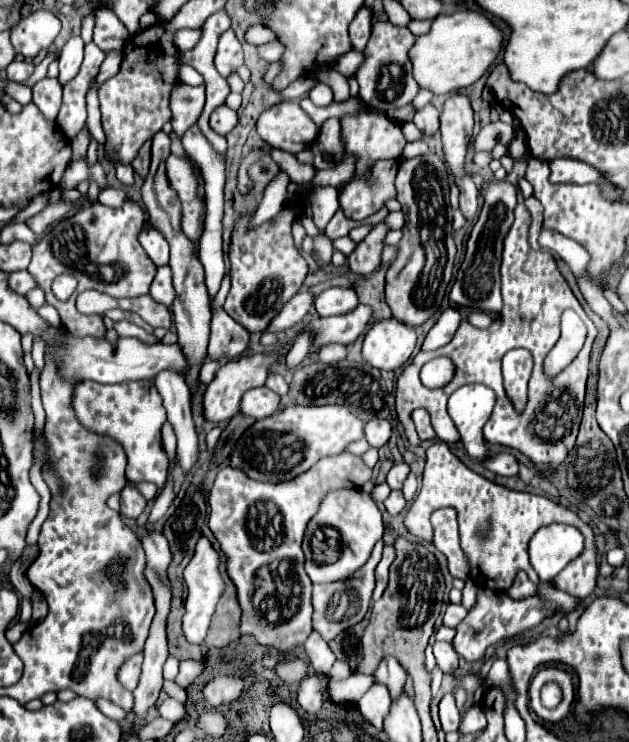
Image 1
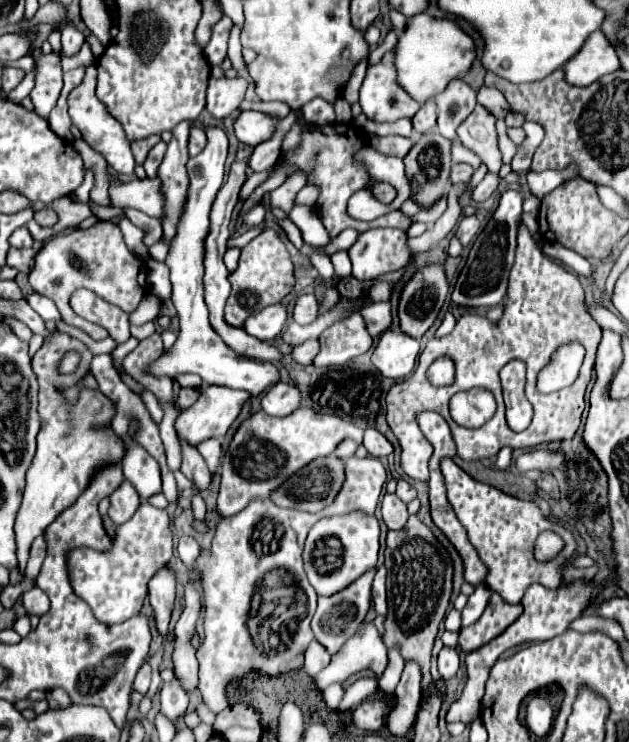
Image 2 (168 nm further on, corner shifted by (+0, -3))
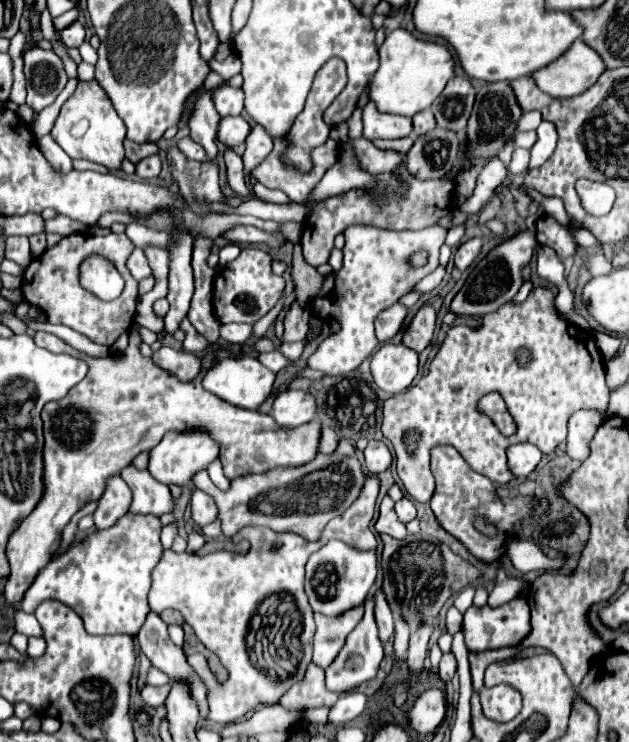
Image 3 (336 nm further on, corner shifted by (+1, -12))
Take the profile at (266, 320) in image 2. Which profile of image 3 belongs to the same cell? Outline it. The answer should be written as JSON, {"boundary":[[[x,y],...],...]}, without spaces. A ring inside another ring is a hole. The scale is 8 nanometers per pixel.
{"boundary":[[[222,324],[220,336],[230,344],[246,344],[254,334],[252,324]]]}

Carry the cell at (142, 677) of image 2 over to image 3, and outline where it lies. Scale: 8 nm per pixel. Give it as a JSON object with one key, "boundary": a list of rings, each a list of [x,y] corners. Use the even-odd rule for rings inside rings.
{"boundary":[[[170,684],[158,686],[158,688],[156,688],[156,686],[146,686],[146,688],[142,690],[142,700],[144,700],[146,704],[158,708],[158,706],[164,704],[164,700],[166,700],[166,696],[168,696],[168,690],[170,690]]]}

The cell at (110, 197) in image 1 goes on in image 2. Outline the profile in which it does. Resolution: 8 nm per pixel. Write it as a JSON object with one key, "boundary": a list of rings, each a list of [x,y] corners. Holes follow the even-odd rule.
{"boundary":[[[127,209],[127,213],[125,213],[125,215],[131,219],[131,223],[133,223],[133,225],[137,225],[137,227],[145,233],[143,243],[145,243],[147,247],[155,245],[155,243],[161,239],[163,231],[161,231],[161,223],[159,223],[157,219],[151,219],[149,215],[143,215],[143,213],[135,211],[135,209]]]}

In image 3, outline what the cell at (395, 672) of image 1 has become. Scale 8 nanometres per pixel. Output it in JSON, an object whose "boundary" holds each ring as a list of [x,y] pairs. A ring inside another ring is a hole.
{"boundary":[[[368,598],[364,602],[364,608],[366,608],[364,618],[350,632],[350,636],[346,638],[346,644],[340,650],[340,654],[336,656],[336,660],[326,668],[326,688],[330,692],[336,692],[336,694],[350,692],[350,690],[358,688],[362,682],[374,680],[376,674],[378,674],[380,662],[384,658],[384,652],[382,652],[382,640],[378,638],[378,628],[376,628],[376,622],[374,622],[374,600]]]}

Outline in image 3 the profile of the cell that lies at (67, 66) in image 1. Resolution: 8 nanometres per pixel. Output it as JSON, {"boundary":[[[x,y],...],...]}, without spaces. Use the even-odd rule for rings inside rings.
{"boundary":[[[74,22],[72,26],[64,28],[60,32],[62,36],[62,42],[68,46],[68,48],[80,48],[80,44],[84,42],[84,26],[80,22]]]}

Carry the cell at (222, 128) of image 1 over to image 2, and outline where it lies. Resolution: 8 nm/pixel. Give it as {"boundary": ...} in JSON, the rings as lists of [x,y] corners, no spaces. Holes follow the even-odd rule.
{"boundary":[[[211,77],[207,87],[207,111],[217,119],[231,115],[235,109],[239,109],[247,85],[249,81],[245,77],[235,77],[235,79]]]}

